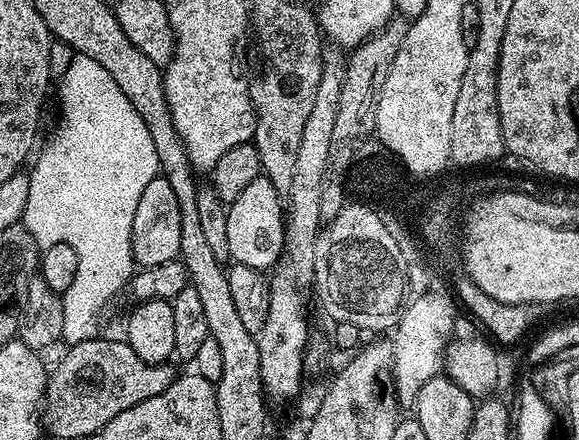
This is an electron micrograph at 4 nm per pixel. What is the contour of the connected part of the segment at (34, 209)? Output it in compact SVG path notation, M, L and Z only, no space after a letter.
M74 55L72 59L61 76L61 89L57 92L61 121L53 137L46 142L41 157L32 161L33 172L28 173L27 206L21 215L21 223L31 238L35 238L38 249L66 244L79 257L79 270L75 270L71 286L60 293L63 306L61 340L69 346L94 339L100 333L97 331L101 328L105 307L120 292L124 293L133 279L135 261L131 250L131 218L147 182L151 182L151 178L158 176L161 170L151 133L147 126L143 126L143 118L139 118L135 106L127 102L127 94L119 90L119 82L115 82L115 78L111 78L95 58Z

